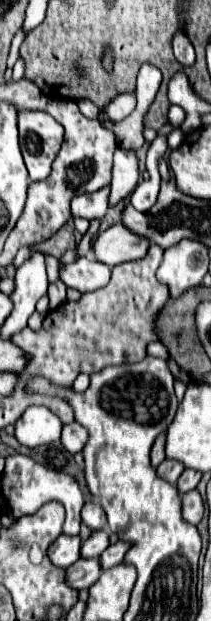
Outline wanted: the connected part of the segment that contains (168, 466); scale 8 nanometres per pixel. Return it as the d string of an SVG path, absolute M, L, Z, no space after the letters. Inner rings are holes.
M165 459L165 461L157 467L159 477L163 477L165 481L169 481L169 483L173 483L173 485L177 483L181 471L185 471L185 469L183 469L183 463L175 463L173 459Z

